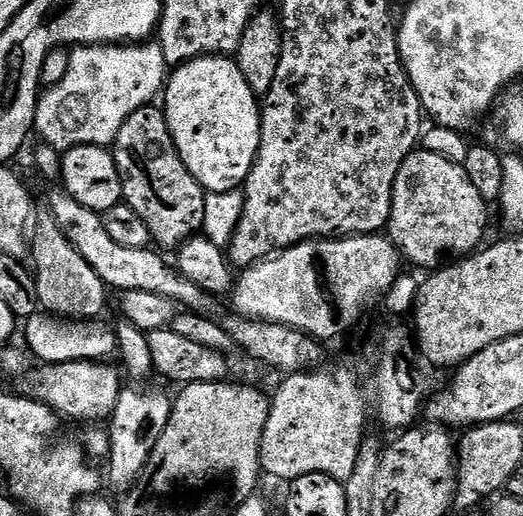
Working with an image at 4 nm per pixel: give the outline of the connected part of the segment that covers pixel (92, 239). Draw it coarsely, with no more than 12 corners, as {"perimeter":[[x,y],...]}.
{"perimeter":[[63,189],[50,218],[106,287],[189,311],[213,297],[149,247],[120,246]]}

